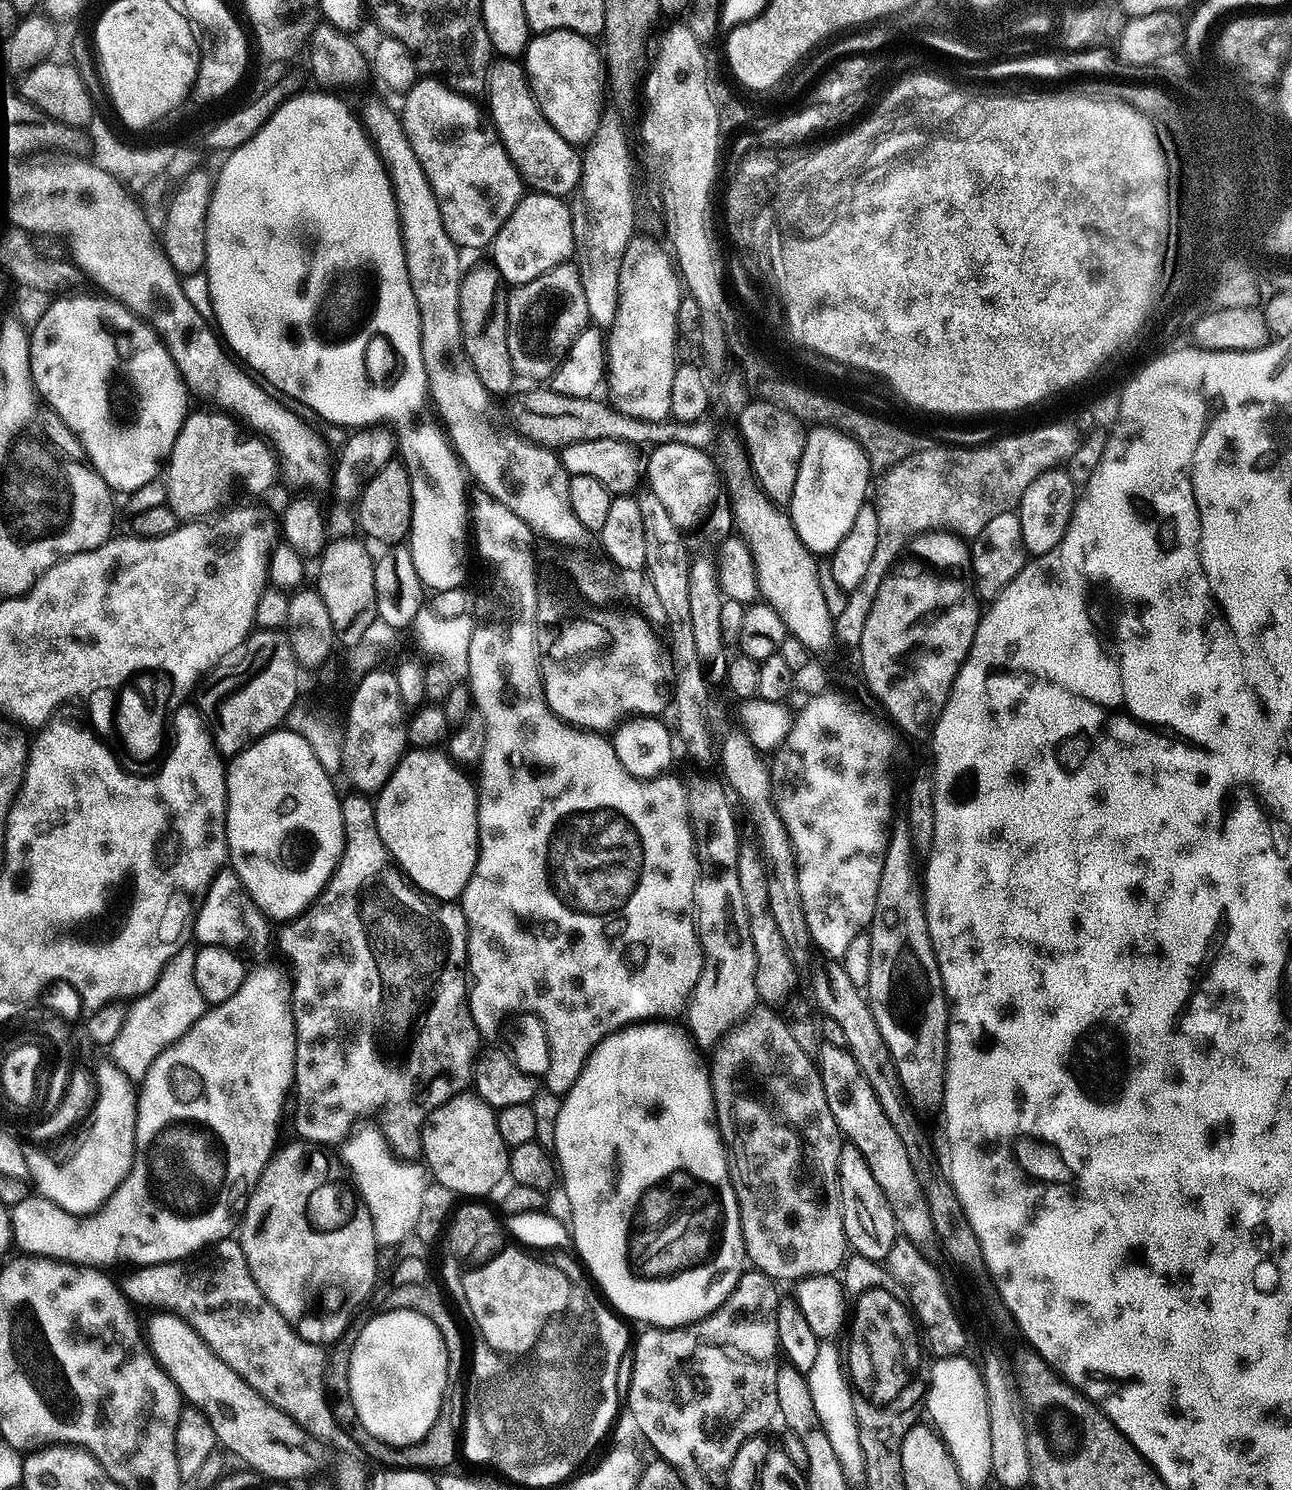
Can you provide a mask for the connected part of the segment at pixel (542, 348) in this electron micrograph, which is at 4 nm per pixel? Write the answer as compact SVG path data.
M565 262L554 266L554 270L546 270L538 278L534 278L525 284L517 284L506 296L506 322L508 333L506 342L510 350L510 362L514 366L517 377L525 376L528 380L540 380L536 382L551 381L554 370L566 358L570 346L574 346L574 338L582 334L584 328L589 327L588 307L586 306L586 294L584 283L580 281L579 267L572 262Z

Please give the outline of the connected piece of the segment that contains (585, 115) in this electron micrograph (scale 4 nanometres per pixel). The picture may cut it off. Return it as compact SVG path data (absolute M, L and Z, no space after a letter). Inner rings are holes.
M554 30L533 35L522 57L528 85L550 126L566 138L566 142L583 146L598 130L600 109L606 94L606 78L602 73L602 56L589 37L570 30Z

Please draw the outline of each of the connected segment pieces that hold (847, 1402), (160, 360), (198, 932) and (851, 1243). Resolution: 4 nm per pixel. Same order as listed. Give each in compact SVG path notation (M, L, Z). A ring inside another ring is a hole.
M832 1338L821 1339L818 1346L818 1362L816 1368L810 1370L808 1389L816 1400L818 1418L822 1422L822 1430L830 1437L830 1446L834 1446L834 1454L838 1454L838 1462L842 1462L842 1470L849 1474L860 1474L864 1470L862 1446L858 1442L858 1422L854 1410L854 1389L842 1367L842 1348Z
M108 294L68 295L57 295L30 328L30 374L36 394L81 439L91 467L109 488L130 494L161 475L189 414L190 389L168 347L143 315Z
M221 870L217 872L216 877L210 882L208 889L202 894L202 899L199 901L195 917L192 922L192 930L194 940L197 945L203 946L222 946L230 948L233 952L241 957L249 958L248 956L260 956L268 948L268 943L273 943L274 928L267 916L254 901L250 898L250 894L242 886L240 879L236 877L235 872L231 870Z
M844 1142L840 1145L840 1201L844 1211L844 1233L848 1247L857 1256L865 1256L877 1262L887 1261L890 1246L894 1246L898 1235L897 1224L890 1202L882 1187L874 1180L866 1158L858 1146Z

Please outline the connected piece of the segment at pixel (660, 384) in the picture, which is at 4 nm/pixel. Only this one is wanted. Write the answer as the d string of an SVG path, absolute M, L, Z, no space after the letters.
M633 234L626 246L626 254L622 254L622 266L618 274L618 314L614 318L610 333L606 338L606 384L607 387L612 387L612 392L616 395L616 400L614 399L615 407L625 412L627 416L633 416L639 420L667 420L672 414L670 410L670 389L674 386L674 374L678 367L678 359L676 360L676 340L678 341L676 323L678 322L680 300L686 296L686 292L682 287L679 271L669 249L663 243L660 245L652 236L640 235Z

